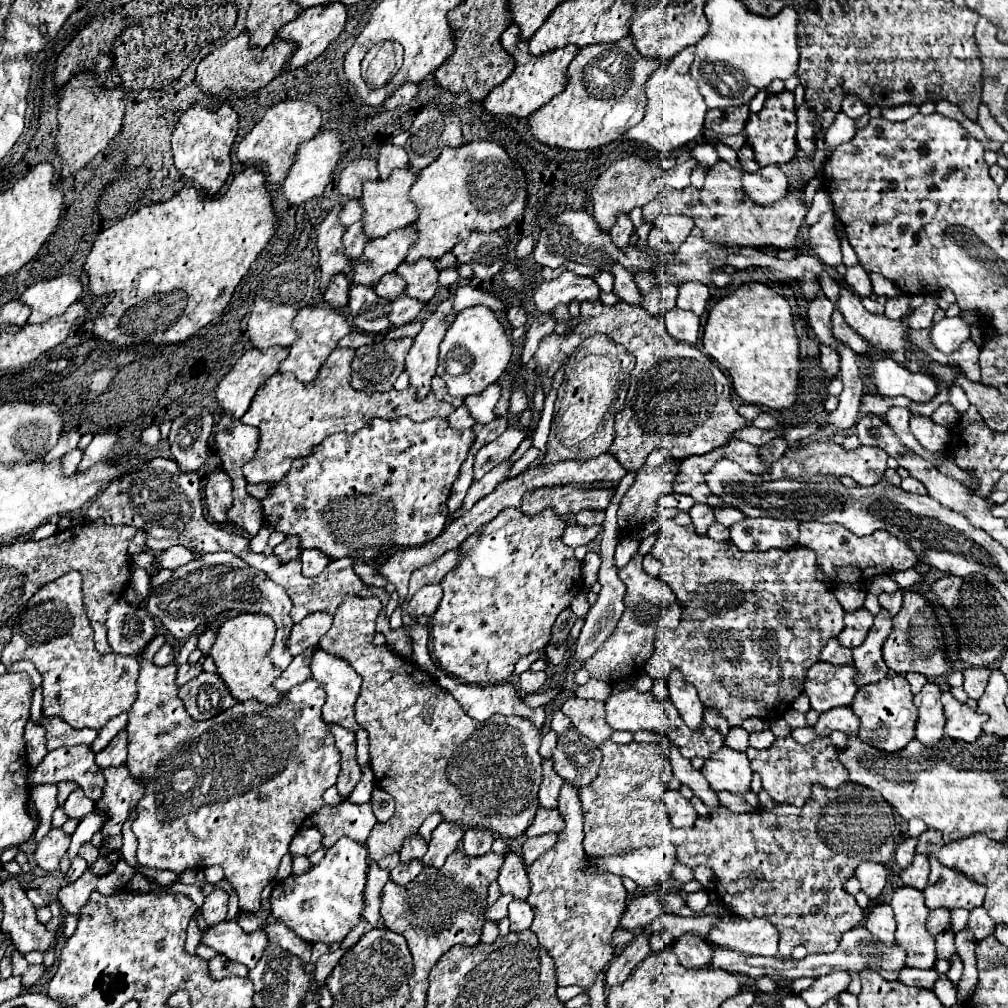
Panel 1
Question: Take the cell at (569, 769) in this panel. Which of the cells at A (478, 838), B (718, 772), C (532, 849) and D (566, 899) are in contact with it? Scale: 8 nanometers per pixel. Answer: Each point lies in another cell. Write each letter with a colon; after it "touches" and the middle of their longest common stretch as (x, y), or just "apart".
A: apart
B: apart
C: apart
D: touches (572, 784)

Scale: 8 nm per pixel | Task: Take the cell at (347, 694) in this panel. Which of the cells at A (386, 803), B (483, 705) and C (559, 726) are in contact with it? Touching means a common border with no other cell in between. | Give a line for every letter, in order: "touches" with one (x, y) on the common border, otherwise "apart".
A: apart
B: apart
C: apart

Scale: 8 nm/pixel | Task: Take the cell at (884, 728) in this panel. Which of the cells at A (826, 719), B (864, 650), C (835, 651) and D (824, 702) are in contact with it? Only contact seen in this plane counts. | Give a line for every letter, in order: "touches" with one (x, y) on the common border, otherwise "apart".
A: touches (858, 716)
B: touches (876, 681)
C: apart
D: touches (853, 696)

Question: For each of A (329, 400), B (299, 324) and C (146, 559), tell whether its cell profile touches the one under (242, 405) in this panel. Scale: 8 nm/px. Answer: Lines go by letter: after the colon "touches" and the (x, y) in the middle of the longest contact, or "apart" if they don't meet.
A: touches (255, 394)
B: touches (282, 359)
C: apart

